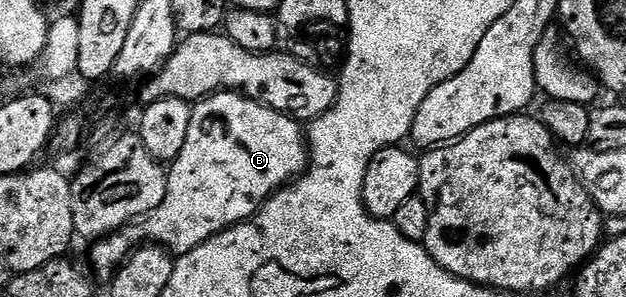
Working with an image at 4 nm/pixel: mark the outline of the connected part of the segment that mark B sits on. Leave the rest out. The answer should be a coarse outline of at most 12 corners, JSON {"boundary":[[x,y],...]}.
{"boundary":[[200,98],[165,200],[92,245],[96,279],[144,240],[188,254],[304,173],[304,127]]}

